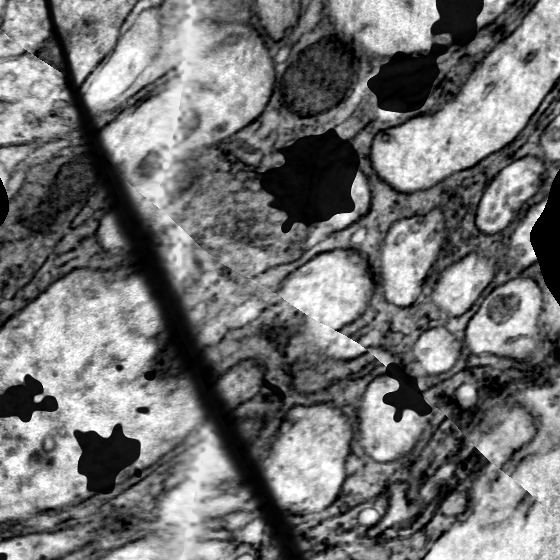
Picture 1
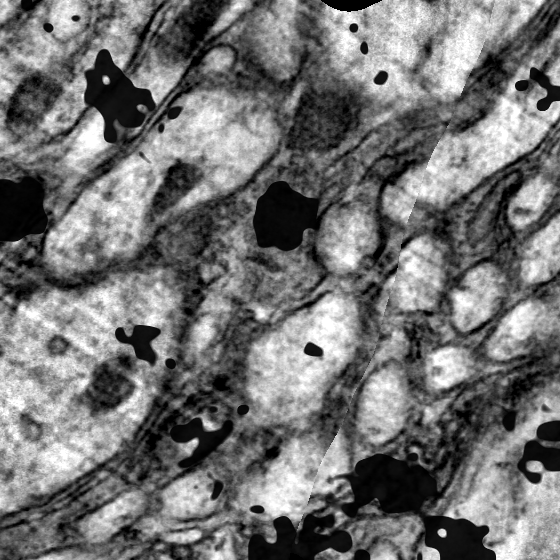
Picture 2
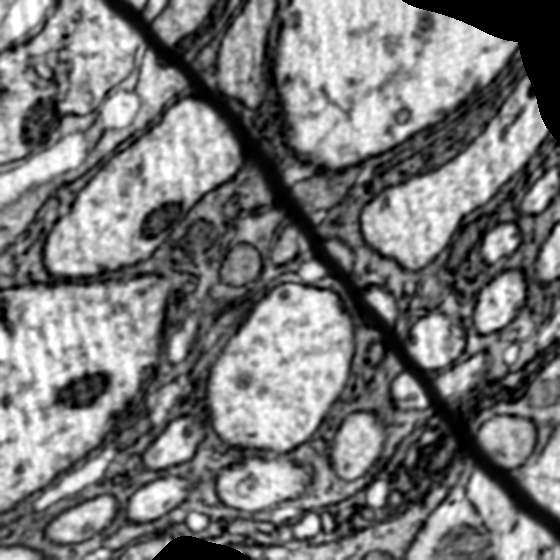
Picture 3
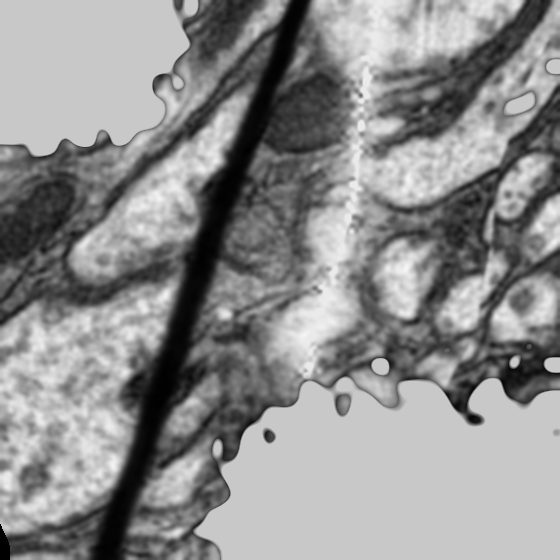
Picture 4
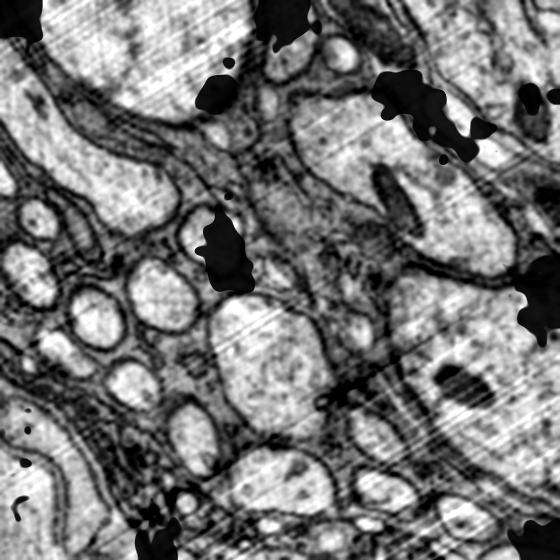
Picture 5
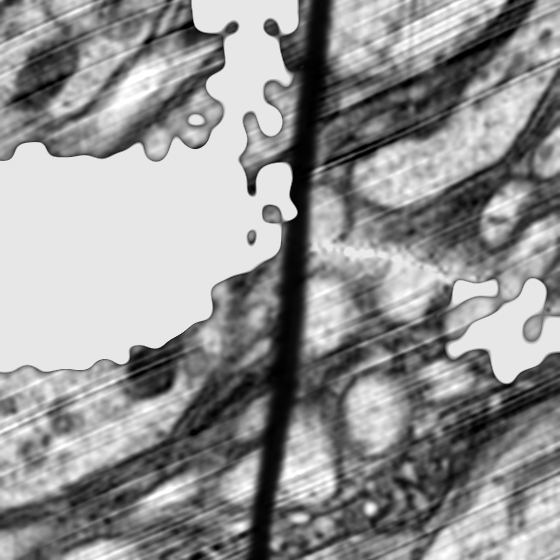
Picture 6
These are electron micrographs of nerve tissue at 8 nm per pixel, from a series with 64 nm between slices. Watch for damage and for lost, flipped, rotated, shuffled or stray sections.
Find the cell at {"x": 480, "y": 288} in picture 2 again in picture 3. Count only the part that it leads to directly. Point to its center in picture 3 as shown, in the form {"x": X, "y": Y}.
{"x": 436, "y": 341}

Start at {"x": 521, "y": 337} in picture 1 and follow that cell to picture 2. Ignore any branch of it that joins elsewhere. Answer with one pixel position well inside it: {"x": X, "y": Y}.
{"x": 531, "y": 324}

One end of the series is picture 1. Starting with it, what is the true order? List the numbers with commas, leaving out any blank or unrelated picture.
1, 4, 6, 2, 5, 3

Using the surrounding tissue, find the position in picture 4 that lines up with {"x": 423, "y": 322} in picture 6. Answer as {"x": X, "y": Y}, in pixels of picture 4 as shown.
{"x": 413, "y": 320}

